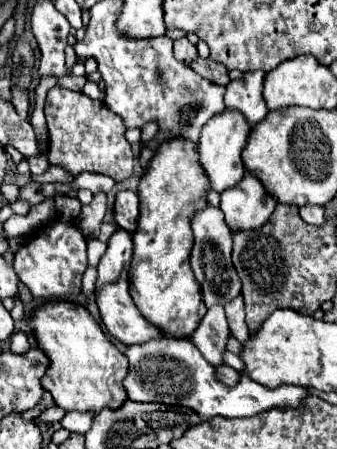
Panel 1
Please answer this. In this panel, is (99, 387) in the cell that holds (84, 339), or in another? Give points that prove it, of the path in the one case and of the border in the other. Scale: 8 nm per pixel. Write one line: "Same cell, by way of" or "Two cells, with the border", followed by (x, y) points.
Same cell, by way of (86, 363)

